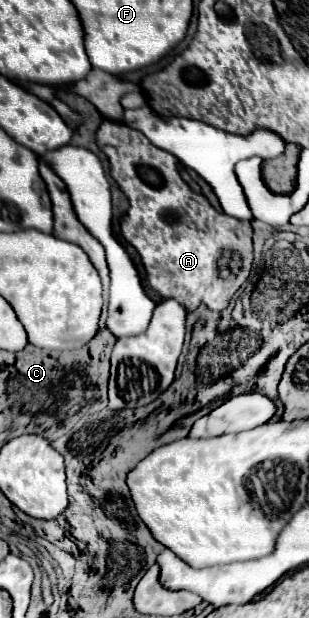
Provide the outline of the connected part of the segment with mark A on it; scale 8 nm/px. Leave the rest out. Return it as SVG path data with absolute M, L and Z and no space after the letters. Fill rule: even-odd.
M103 119L95 133L95 141L109 157L111 177L131 201L129 211L121 217L121 235L141 255L149 285L165 299L179 301L187 311L191 311L191 307L197 309L199 305L223 311L233 293L249 277L253 261L251 223L215 211L205 195L193 193L181 179L173 155L151 145L141 131L127 123ZM235 239L237 245L233 245ZM225 249L243 257L243 267L239 267L233 279L223 279L221 273L215 273L219 271L217 261Z

